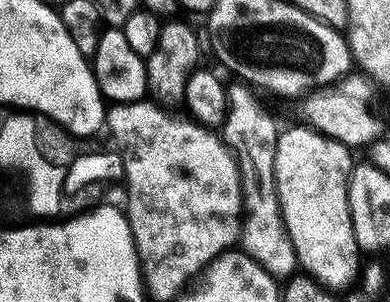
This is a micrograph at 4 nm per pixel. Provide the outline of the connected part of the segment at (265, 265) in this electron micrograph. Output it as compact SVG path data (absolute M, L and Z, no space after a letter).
M235 82L235 85L232 83L228 87L227 117L221 129L221 139L231 149L239 166L243 195L241 248L271 276L290 278L296 275L299 259L283 221L275 181L275 159L281 128L280 125L275 125L275 120L267 113L266 106L250 91L254 92L243 82Z

